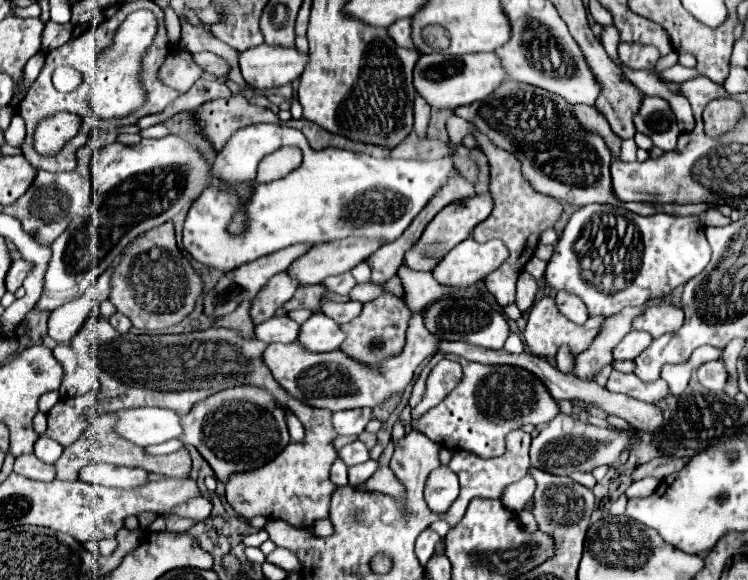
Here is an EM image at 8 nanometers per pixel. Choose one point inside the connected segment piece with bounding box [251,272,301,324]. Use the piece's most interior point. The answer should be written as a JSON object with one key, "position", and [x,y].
{"position":[280,288]}

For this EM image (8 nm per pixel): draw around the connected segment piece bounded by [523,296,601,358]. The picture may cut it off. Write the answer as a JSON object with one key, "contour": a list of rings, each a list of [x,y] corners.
{"contour":[[[543,296],[541,300],[537,300],[531,308],[529,308],[529,318],[527,318],[527,328],[523,334],[523,340],[527,344],[527,350],[535,356],[541,358],[555,358],[555,354],[559,352],[561,346],[569,346],[571,354],[577,356],[583,350],[589,348],[589,344],[595,340],[595,336],[601,332],[601,328],[593,328],[587,330],[585,326],[579,324],[571,324],[571,320],[567,320],[567,316],[563,316],[557,308],[555,308],[555,300],[549,296]]]}

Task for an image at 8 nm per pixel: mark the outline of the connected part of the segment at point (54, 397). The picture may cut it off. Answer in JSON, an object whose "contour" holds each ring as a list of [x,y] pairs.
{"contour":[[[47,392],[47,394],[41,396],[41,400],[39,400],[39,412],[47,414],[57,402],[59,402],[59,392]]]}

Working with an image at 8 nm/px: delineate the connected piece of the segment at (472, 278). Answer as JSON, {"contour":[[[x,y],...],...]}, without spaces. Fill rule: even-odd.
{"contour":[[[467,238],[463,244],[457,244],[433,270],[433,276],[441,284],[453,288],[471,286],[479,280],[485,280],[495,268],[504,262],[504,244],[501,240],[491,240],[485,244]]]}

